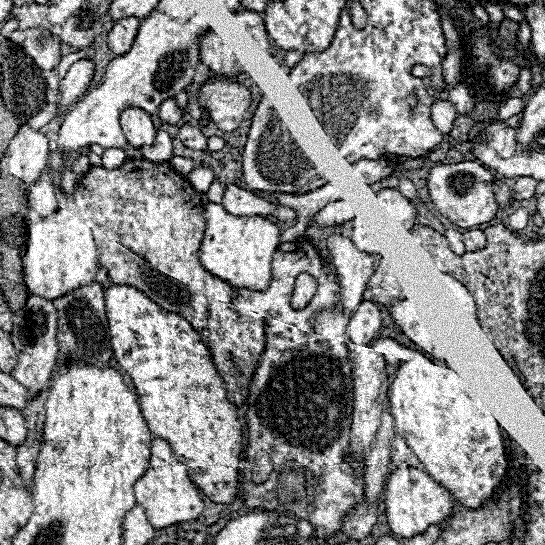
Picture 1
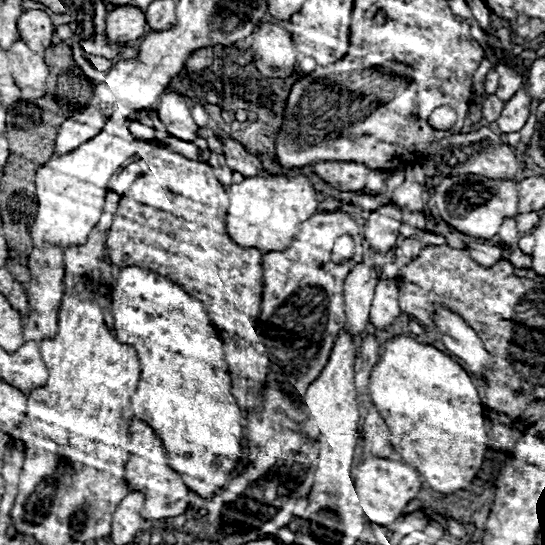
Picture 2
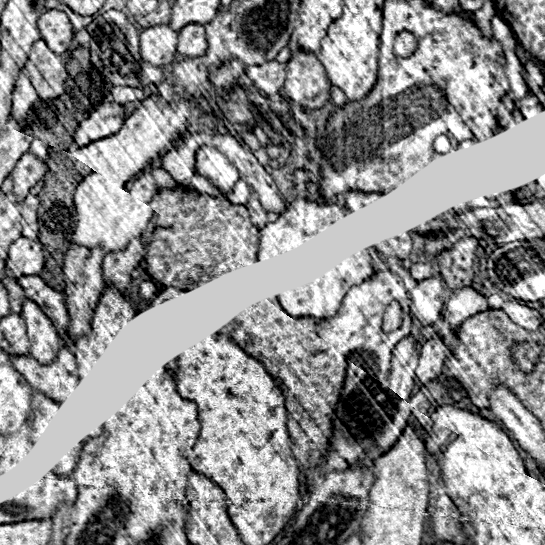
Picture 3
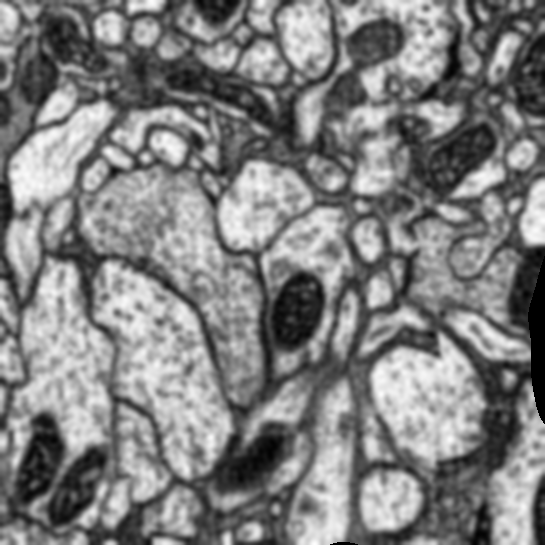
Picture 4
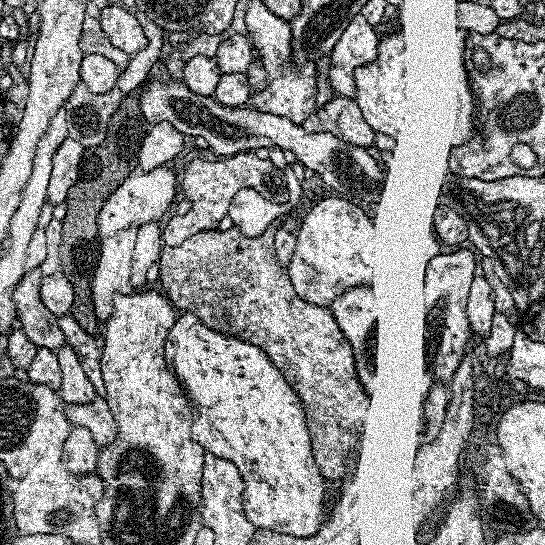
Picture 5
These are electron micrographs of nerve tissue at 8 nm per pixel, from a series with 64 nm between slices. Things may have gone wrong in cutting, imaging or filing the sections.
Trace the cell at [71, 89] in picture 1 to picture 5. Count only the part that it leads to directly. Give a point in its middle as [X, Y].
[201, 74]

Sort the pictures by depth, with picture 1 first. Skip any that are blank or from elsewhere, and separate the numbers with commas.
1, 2, 3, 4, 5

